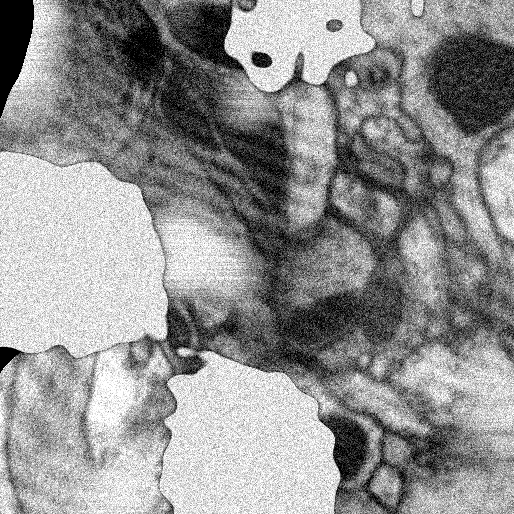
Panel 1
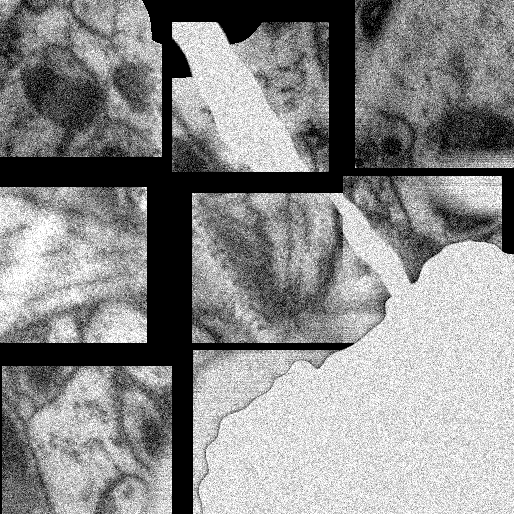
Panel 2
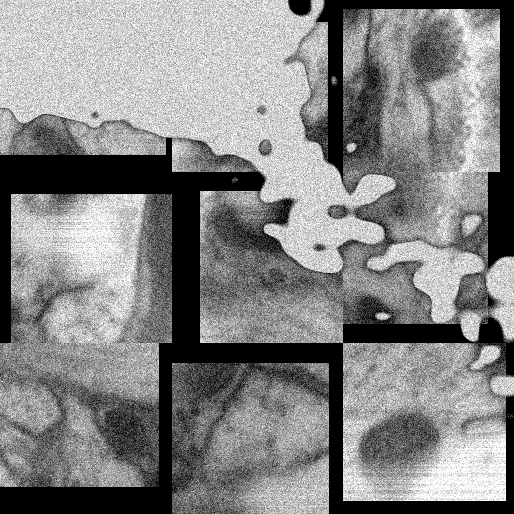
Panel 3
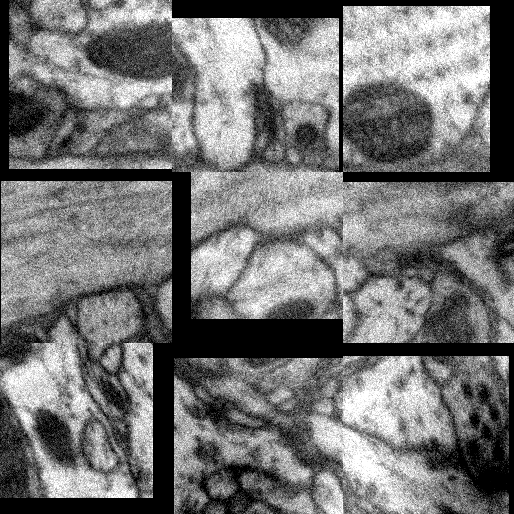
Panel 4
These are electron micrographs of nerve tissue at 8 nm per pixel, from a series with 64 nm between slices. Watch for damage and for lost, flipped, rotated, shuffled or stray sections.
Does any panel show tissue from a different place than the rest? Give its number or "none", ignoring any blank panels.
none

